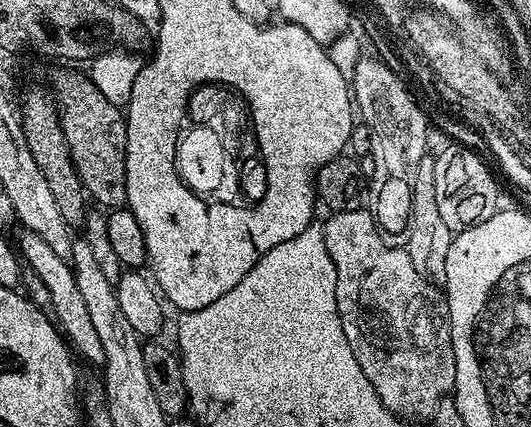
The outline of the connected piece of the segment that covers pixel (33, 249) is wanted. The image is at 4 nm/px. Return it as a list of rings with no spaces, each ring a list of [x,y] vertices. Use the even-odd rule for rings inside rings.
[[[21,230],[19,234],[19,258],[26,264],[27,270],[29,267],[32,270],[31,274],[40,279],[42,285],[46,285],[48,290],[47,306],[68,345],[81,360],[84,358],[96,365],[103,364],[102,340],[98,337],[98,332],[94,330],[93,322],[90,321],[90,312],[86,310],[86,304],[82,302],[82,293],[78,293],[78,285],[74,281],[74,273],[69,260],[63,255],[54,253],[50,249],[50,245],[46,245],[46,241],[42,241],[42,237],[38,237],[38,233]]]

